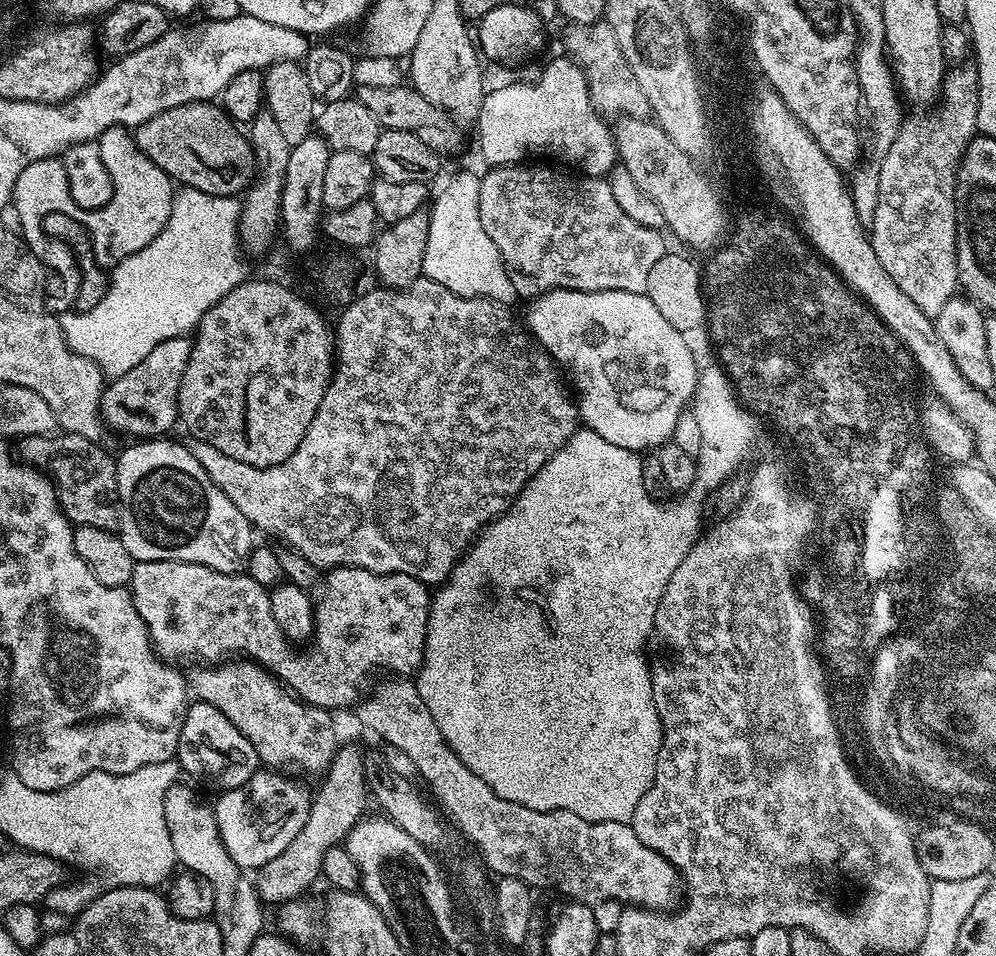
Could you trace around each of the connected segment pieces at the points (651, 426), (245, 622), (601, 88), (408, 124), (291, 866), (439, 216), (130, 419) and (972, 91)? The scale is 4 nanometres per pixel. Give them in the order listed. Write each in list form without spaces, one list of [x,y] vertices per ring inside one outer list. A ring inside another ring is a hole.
[[[555,288],[549,292],[542,292],[531,301],[528,308],[527,331],[532,333],[532,339],[537,340],[552,357],[553,361],[566,373],[567,379],[572,379],[571,387],[578,397],[578,407],[583,427],[589,428],[594,434],[602,434],[606,442],[614,442],[614,446],[622,446],[626,450],[640,454],[645,450],[659,449],[660,445],[667,444],[675,437],[676,427],[680,415],[693,403],[693,396],[696,390],[698,361],[694,348],[684,341],[684,333],[674,330],[662,313],[650,302],[647,294],[642,292],[627,292],[626,290],[602,290],[601,292],[582,292],[570,290],[569,288]]]
[[[153,558],[146,560],[137,559],[132,565],[132,582],[130,591],[132,601],[138,610],[138,614],[142,618],[142,622],[148,628],[148,636],[152,639],[152,646],[156,650],[156,655],[165,662],[177,662],[176,660],[184,660],[186,658],[198,658],[200,662],[215,663],[217,660],[225,659],[230,652],[238,652],[246,654],[247,659],[255,663],[263,665],[281,684],[287,686],[295,695],[299,696],[306,704],[313,704],[315,708],[327,708],[329,710],[337,710],[336,708],[348,708],[357,703],[361,699],[362,692],[359,688],[363,686],[364,679],[371,674],[375,668],[385,668],[388,674],[395,674],[400,678],[408,678],[419,669],[424,662],[424,643],[426,642],[426,634],[428,633],[428,615],[430,614],[430,606],[432,605],[432,596],[430,595],[429,585],[418,582],[418,578],[407,576],[406,574],[386,574],[378,576],[370,570],[362,570],[361,568],[333,568],[323,577],[322,589],[324,588],[324,597],[317,599],[314,604],[315,626],[313,628],[313,637],[309,643],[310,648],[296,652],[290,648],[291,643],[282,634],[281,627],[274,619],[271,613],[269,589],[261,586],[260,583],[254,581],[248,573],[219,573],[212,568],[196,563],[186,563],[180,561],[156,561]]]
[[[607,22],[585,24],[571,29],[568,36],[568,48],[571,59],[580,65],[584,77],[588,80],[588,88],[592,92],[592,102],[597,109],[613,108],[620,118],[644,120],[652,116],[650,102],[646,102],[646,94],[642,85],[634,79],[626,58],[622,54],[622,46],[618,46],[618,38]]]
[[[403,83],[394,86],[359,86],[355,89],[354,97],[374,114],[381,129],[406,130],[406,134],[414,134],[414,138],[426,142],[426,146],[430,146],[430,150],[441,157],[447,158],[451,152],[458,151],[464,140],[460,133],[461,125],[446,110],[434,106],[434,102],[426,102],[426,98],[422,98],[422,94],[418,94],[414,87]]]
[[[341,743],[336,750],[336,756],[332,760],[332,765],[328,771],[323,773],[320,789],[315,789],[310,814],[306,818],[306,826],[298,830],[294,842],[282,850],[282,854],[277,854],[275,858],[270,858],[270,862],[259,865],[257,876],[254,876],[256,892],[265,905],[279,906],[285,904],[288,900],[297,900],[305,895],[304,891],[311,886],[317,879],[321,879],[324,871],[324,859],[326,850],[337,847],[341,842],[347,841],[350,830],[358,821],[365,819],[364,812],[364,792],[366,796],[366,781],[364,779],[364,754],[365,749],[359,748],[356,744]]]
[[[460,172],[452,176],[444,184],[440,193],[435,193],[428,212],[430,238],[426,238],[426,258],[424,259],[423,275],[427,279],[446,286],[459,296],[485,296],[488,300],[496,300],[499,304],[512,306],[518,300],[516,287],[510,282],[508,272],[502,262],[502,254],[498,254],[498,246],[490,242],[490,234],[482,230],[480,217],[480,176],[472,172]]]
[[[175,336],[166,342],[158,342],[134,370],[115,377],[105,387],[100,399],[100,414],[109,429],[125,432],[128,438],[164,438],[172,427],[177,427],[178,386],[182,386],[182,374],[186,374],[186,362],[190,362],[192,340],[188,336]]]
[[[956,66],[945,75],[942,95],[938,100],[939,104],[940,109],[937,110],[936,116],[930,117],[929,120],[905,119],[898,130],[896,140],[891,142],[889,148],[882,152],[880,168],[878,167],[876,172],[878,184],[877,208],[874,210],[870,223],[870,239],[878,262],[882,262],[882,270],[886,274],[890,274],[890,278],[894,278],[898,290],[902,290],[902,294],[906,294],[906,298],[910,298],[910,302],[914,302],[914,306],[918,306],[918,310],[922,310],[927,316],[933,318],[942,310],[942,306],[946,306],[946,302],[951,300],[958,292],[958,277],[956,275],[956,175],[960,169],[960,160],[964,157],[966,146],[978,135],[976,119],[978,118],[979,104],[979,74],[975,67]]]

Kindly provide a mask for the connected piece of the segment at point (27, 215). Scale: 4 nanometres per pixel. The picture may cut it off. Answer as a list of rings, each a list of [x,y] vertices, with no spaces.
[[[119,126],[106,130],[99,141],[102,162],[112,179],[112,200],[105,208],[91,212],[74,202],[68,185],[68,171],[59,159],[49,158],[30,162],[22,174],[18,174],[18,182],[12,191],[11,207],[16,208],[16,216],[20,219],[19,231],[23,237],[33,237],[37,220],[44,220],[50,214],[70,214],[88,231],[92,239],[92,249],[100,267],[111,270],[121,264],[130,254],[138,254],[168,224],[174,181],[166,175],[136,145],[135,135],[129,129]]]

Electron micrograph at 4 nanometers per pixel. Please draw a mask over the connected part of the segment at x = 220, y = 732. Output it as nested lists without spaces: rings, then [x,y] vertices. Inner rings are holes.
[[[196,700],[188,705],[175,759],[185,773],[193,776],[193,781],[201,780],[220,792],[241,788],[261,767],[254,746],[250,746],[242,730],[238,730],[238,726],[234,726],[234,722],[230,722],[230,718],[226,718],[218,706],[210,706],[204,700]]]

